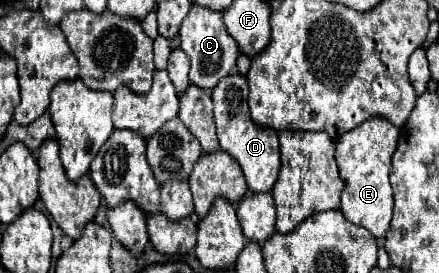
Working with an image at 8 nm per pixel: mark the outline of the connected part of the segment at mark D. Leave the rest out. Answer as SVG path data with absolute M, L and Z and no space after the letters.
M229 73L219 81L219 85L211 91L213 97L213 113L215 113L215 123L217 123L217 135L221 149L227 151L231 157L237 159L241 165L247 187L253 193L261 191L271 191L277 175L279 175L279 141L277 141L277 131L271 127L257 125L251 115L249 115L249 103L247 103L247 79L239 73Z

